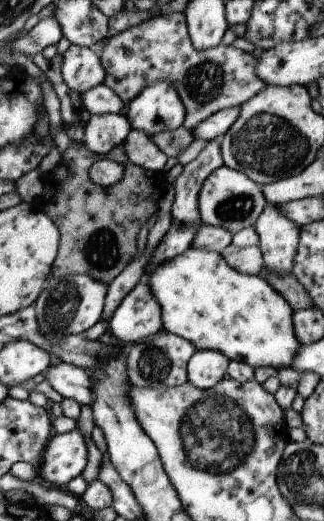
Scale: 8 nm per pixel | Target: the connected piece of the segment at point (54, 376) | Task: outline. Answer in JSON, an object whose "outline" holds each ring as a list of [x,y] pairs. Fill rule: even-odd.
{"outline":[[[66,364],[50,366],[44,373],[45,380],[62,399],[72,398],[79,406],[92,406],[92,382],[86,370]]]}

